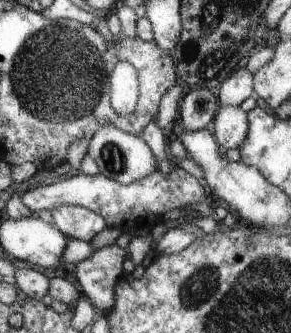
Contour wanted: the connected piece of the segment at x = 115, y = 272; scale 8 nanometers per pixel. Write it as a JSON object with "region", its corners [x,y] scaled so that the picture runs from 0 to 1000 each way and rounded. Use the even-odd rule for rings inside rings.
{"region":[[[392,733],[330,754],[320,772],[261,796],[282,892],[302,898],[344,943],[371,949],[388,934],[392,862],[426,826],[430,775],[447,772],[440,748]]]}

